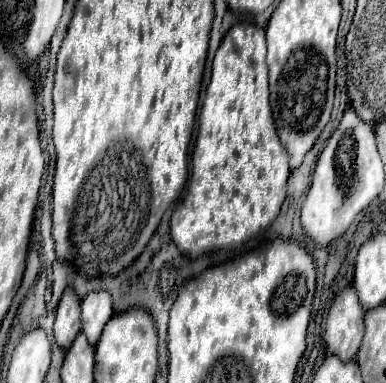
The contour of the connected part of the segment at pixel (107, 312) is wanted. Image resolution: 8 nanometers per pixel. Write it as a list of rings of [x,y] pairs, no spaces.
[[[106,290],[90,292],[82,300],[82,332],[92,346],[96,346],[96,342],[100,340],[102,328],[112,318],[112,314],[112,300]]]

